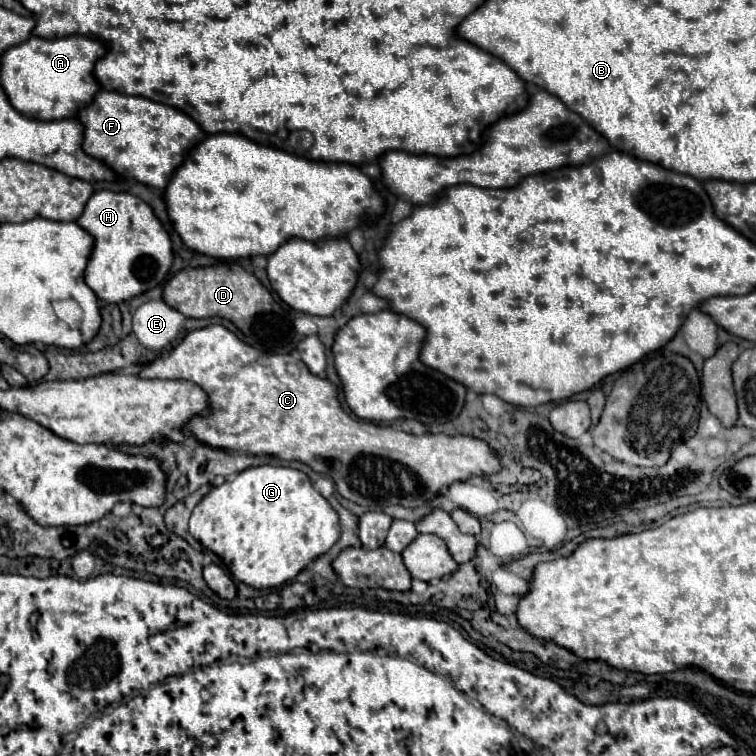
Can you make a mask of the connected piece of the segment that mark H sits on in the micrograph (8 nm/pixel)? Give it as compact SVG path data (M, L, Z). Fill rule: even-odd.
M97 191L89 197L77 225L93 237L93 251L85 269L85 283L107 303L129 301L165 281L173 263L171 239L151 207L131 193Z

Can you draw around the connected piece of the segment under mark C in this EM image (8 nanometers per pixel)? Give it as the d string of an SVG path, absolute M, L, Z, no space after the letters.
M209 325L203 329L187 331L187 335L171 349L171 353L145 363L139 371L139 377L185 379L193 381L207 393L209 413L191 417L183 427L185 433L193 435L201 443L223 451L275 455L285 461L301 461L313 471L329 475L335 481L337 491L345 499L365 507L383 509L395 503L403 503L405 507L417 507L427 503L435 495L445 493L453 481L465 481L471 475L491 475L499 469L497 455L481 439L465 435L451 437L445 433L413 435L401 429L395 431L391 427L373 425L361 419L357 421L341 407L337 399L337 387L331 381L309 373L307 365L297 359L297 355L267 353L267 359L263 361L261 351L255 351L255 347L243 343L233 331L223 325Z

